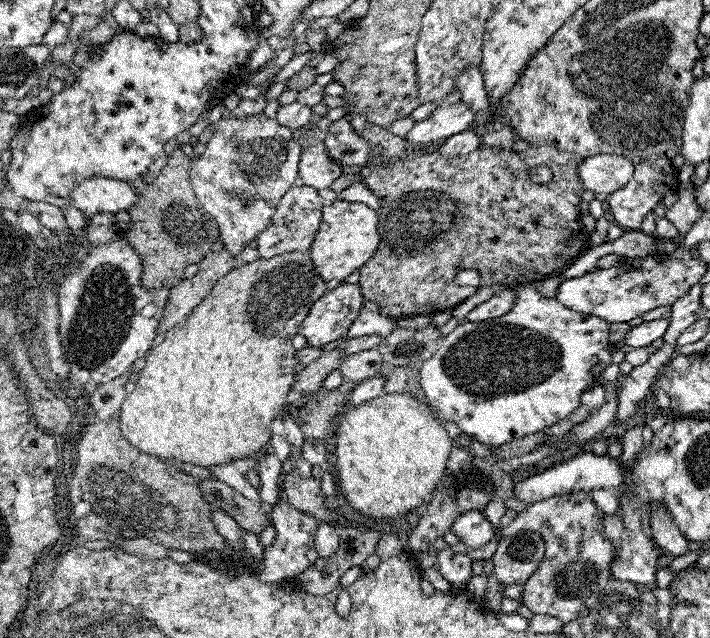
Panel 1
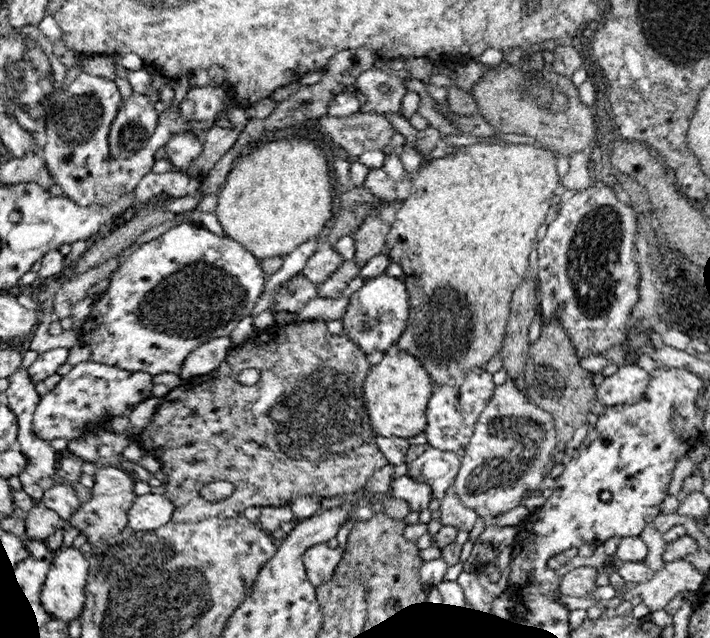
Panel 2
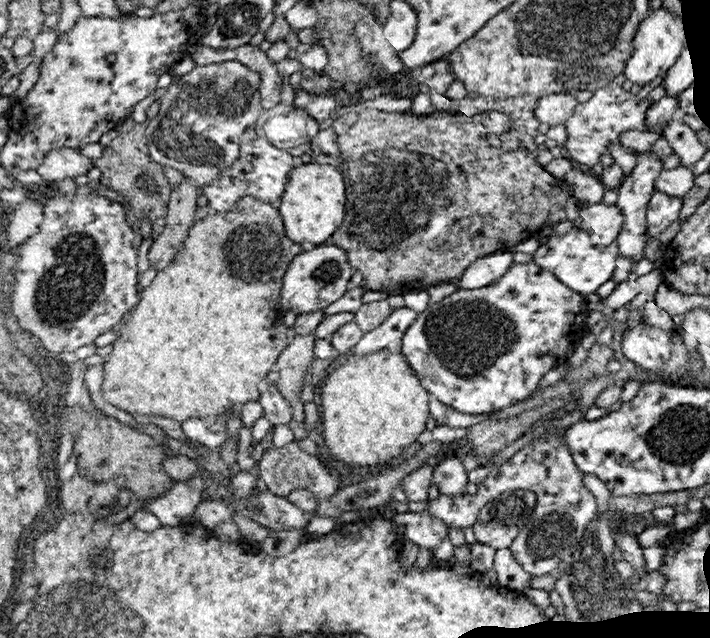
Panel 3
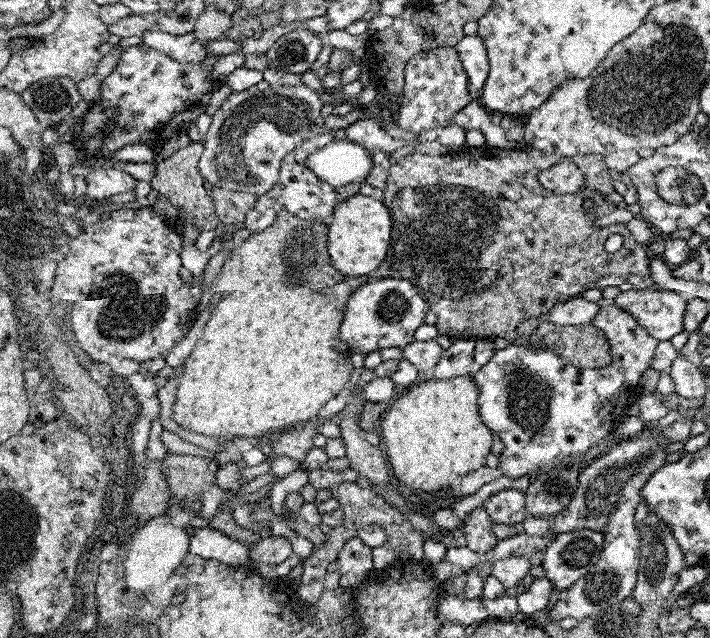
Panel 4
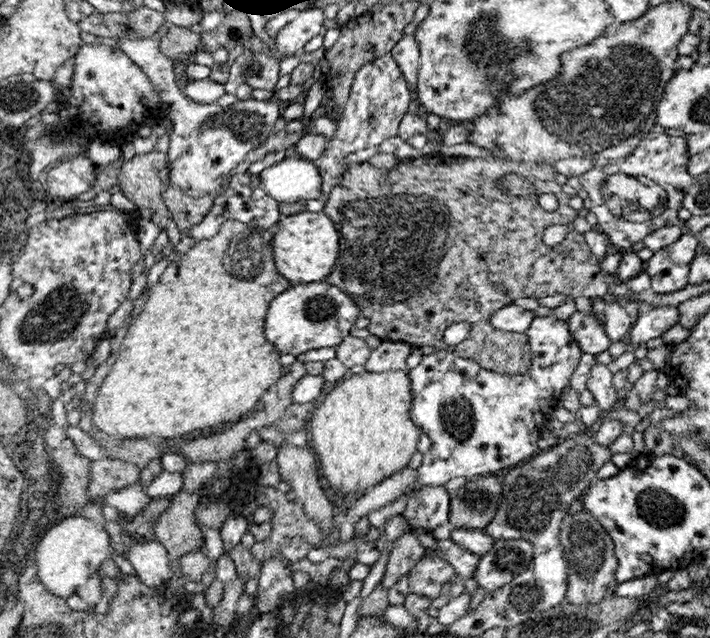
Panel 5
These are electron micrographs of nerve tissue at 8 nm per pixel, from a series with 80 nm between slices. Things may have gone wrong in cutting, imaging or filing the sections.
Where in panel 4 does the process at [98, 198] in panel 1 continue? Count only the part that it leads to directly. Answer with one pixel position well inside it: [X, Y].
[103, 184]

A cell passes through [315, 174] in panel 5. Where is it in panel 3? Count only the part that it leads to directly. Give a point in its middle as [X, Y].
[286, 127]

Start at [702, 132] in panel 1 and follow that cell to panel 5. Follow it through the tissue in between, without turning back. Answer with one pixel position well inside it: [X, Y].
[702, 99]

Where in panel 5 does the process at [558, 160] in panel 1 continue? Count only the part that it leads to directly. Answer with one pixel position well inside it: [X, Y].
[438, 244]

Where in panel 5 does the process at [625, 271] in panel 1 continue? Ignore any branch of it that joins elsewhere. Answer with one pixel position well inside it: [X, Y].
[591, 337]

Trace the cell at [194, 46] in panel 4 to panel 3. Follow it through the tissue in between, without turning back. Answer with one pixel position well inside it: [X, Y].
[99, 5]

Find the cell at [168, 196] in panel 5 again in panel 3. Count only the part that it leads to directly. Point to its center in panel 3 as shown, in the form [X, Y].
[182, 215]

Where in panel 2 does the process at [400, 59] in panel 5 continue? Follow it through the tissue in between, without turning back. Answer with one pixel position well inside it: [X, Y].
[319, 561]

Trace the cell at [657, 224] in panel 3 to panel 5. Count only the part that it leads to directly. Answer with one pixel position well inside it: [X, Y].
[669, 268]

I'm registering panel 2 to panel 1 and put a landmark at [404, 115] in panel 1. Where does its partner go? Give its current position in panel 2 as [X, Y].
[368, 522]

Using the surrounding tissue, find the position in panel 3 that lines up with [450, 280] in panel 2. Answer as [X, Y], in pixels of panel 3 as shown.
[234, 293]

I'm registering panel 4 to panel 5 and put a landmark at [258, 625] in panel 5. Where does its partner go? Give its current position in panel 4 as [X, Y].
[345, 604]

